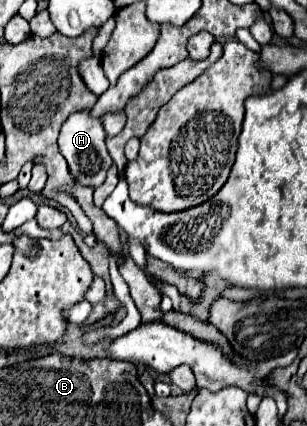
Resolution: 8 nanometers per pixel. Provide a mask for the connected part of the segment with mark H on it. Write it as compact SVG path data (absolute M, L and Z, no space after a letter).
M75 112L73 116L69 116L69 120L65 120L65 124L61 128L57 144L59 144L61 154L65 156L65 160L69 164L69 174L75 176L75 180L81 186L97 188L105 180L105 174L111 166L111 156L109 156L107 146L105 146L103 124L99 118L91 116L91 112Z

